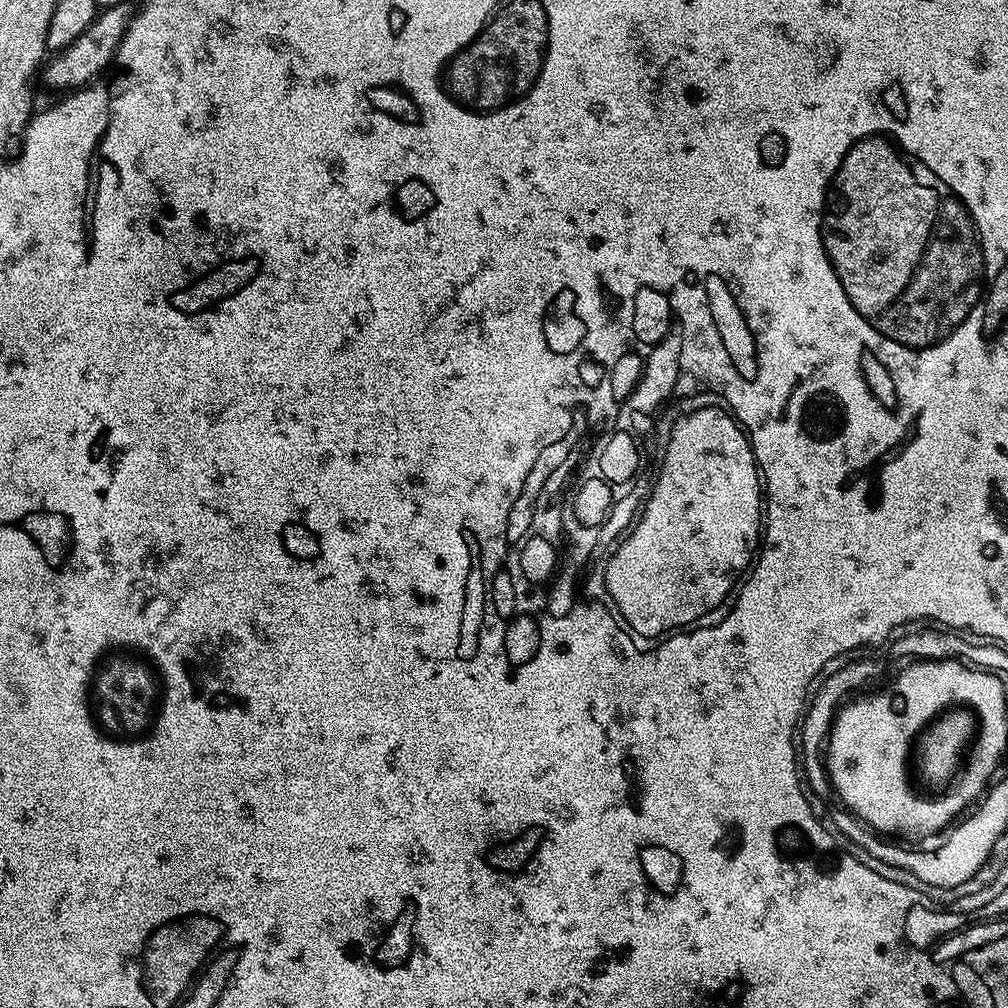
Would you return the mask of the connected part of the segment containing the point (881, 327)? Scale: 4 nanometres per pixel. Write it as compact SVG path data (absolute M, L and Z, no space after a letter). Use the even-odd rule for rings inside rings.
M956 188L946 189L946 198L938 204L936 227L924 252L928 260L920 260L924 268L916 268L910 282L902 290L902 294L885 312L875 317L876 336L880 340L888 340L888 344L896 344L896 348L904 348L904 352L932 352L932 348L944 348L968 320L972 320L972 312L976 308L985 308L988 296L992 296L992 276L988 276L988 248L984 248L984 232L980 232L980 220L976 220L976 212L968 205L968 200L956 192Z

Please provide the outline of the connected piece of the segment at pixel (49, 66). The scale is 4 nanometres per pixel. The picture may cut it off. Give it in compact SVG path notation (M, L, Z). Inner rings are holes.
M112 4L108 9L101 11L94 22L90 22L78 39L60 52L49 55L42 68L42 80L48 88L64 88L75 90L91 85L97 79L99 72L104 72L116 58L116 51L126 34L128 24L134 15L134 8L128 4Z

